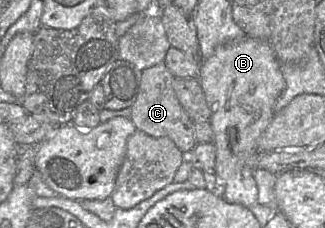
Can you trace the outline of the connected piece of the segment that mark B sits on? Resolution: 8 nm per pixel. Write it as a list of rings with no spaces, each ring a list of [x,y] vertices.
[[[245,36],[241,40],[218,46],[209,58],[202,60],[198,79],[211,111],[210,124],[216,149],[214,172],[224,186],[223,198],[229,203],[240,204],[249,209],[257,203],[258,197],[254,170],[256,155],[261,151],[258,149],[257,140],[271,122],[274,105],[285,88],[280,62],[269,41]]]

